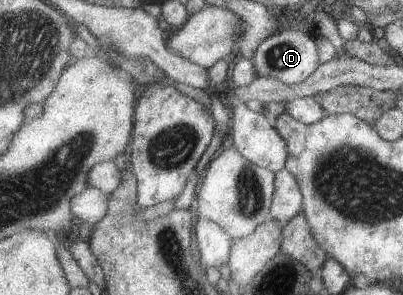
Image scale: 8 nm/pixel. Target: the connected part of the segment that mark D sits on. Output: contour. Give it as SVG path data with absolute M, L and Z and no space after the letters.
M294 28L278 31L262 41L252 59L257 70L257 76L274 77L289 85L303 83L321 65L318 44L316 44L316 32L312 29L303 31Z

